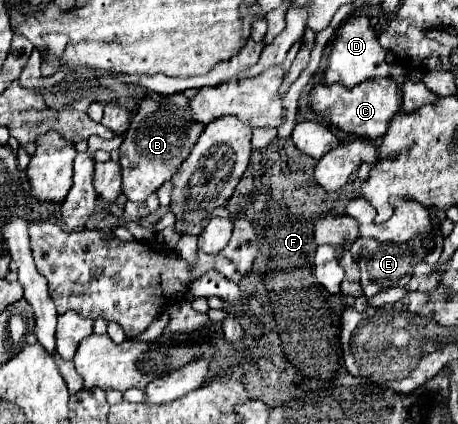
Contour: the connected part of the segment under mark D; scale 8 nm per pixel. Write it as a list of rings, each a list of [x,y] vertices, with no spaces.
[[[350,16],[338,30],[336,42],[328,60],[326,68],[326,82],[328,84],[344,84],[346,88],[354,88],[356,84],[370,80],[370,78],[386,78],[386,76],[404,76],[406,70],[402,64],[386,62],[386,50],[378,46],[378,34],[370,26],[370,20],[366,16]]]

